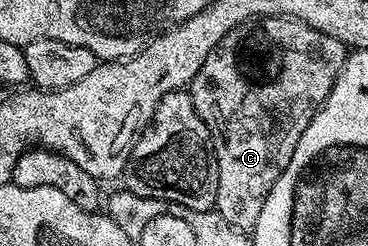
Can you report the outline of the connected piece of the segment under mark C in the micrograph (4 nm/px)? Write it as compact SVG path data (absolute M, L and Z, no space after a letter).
M275 18L268 24L271 24L267 28L271 52L279 63L276 76L255 76L255 28L254 23L248 22L229 30L229 34L221 38L189 85L191 101L209 130L217 158L219 177L214 211L240 230L254 229L257 218L261 218L261 206L265 206L269 190L273 190L277 178L281 178L285 166L289 166L289 158L293 158L301 134L305 134L309 122L327 101L349 55L340 40L329 38L329 34L321 34L321 30L313 30L308 24L286 18Z

